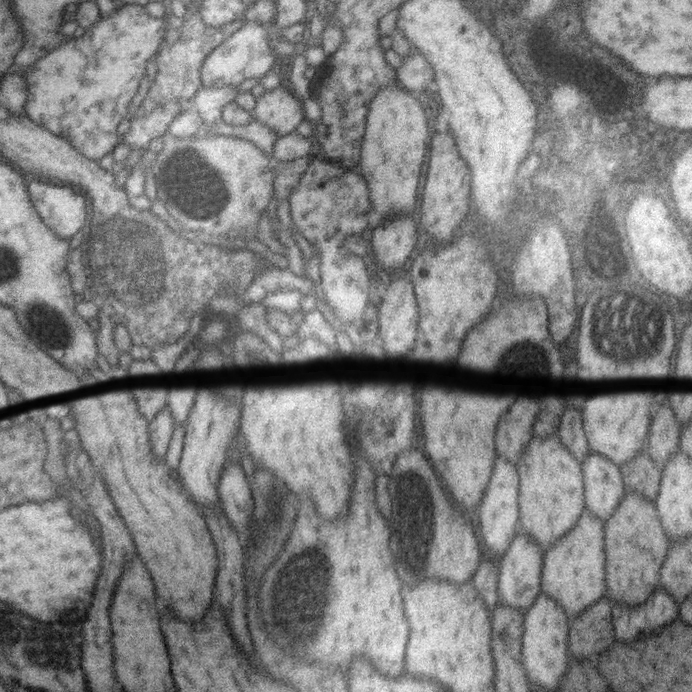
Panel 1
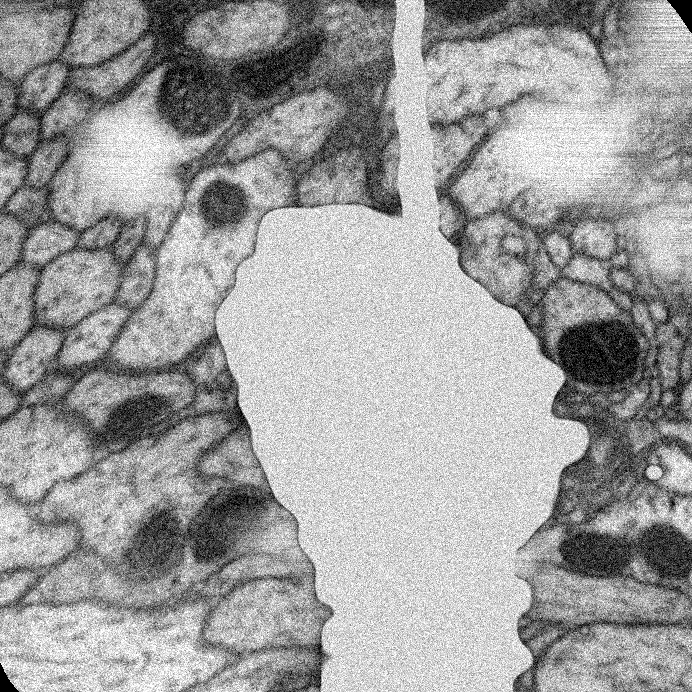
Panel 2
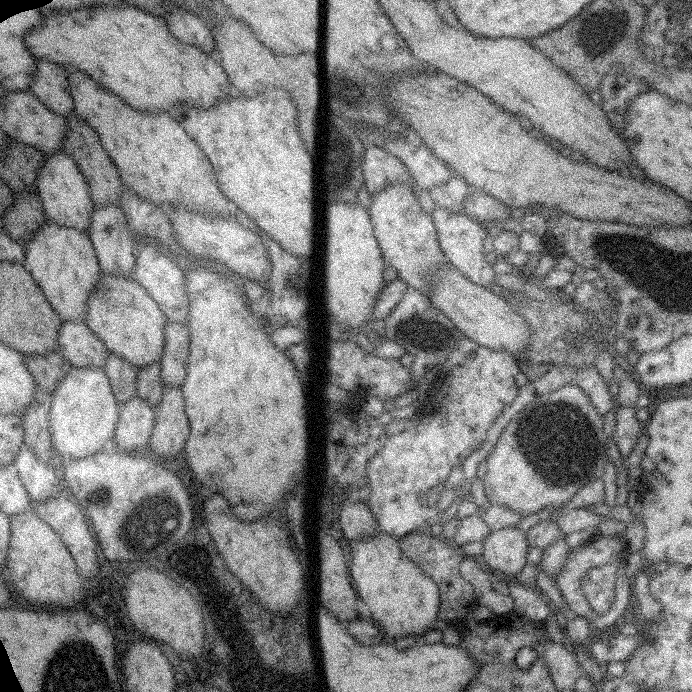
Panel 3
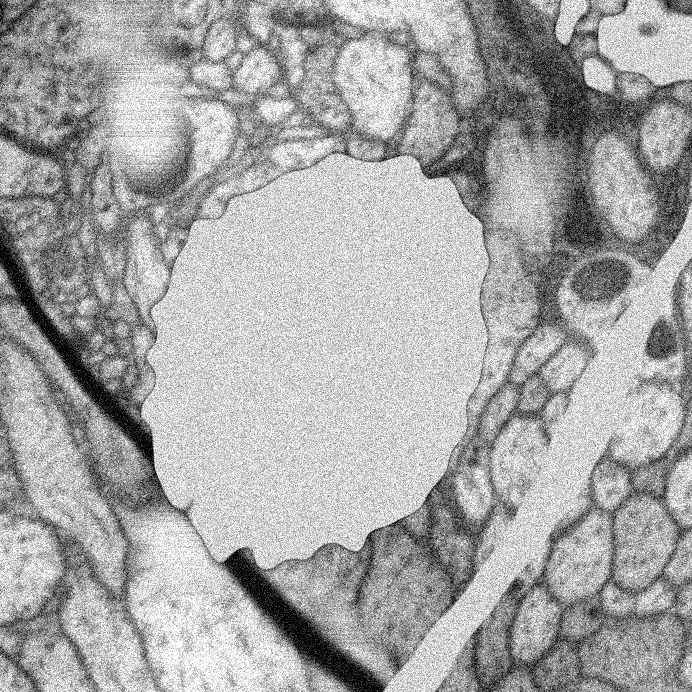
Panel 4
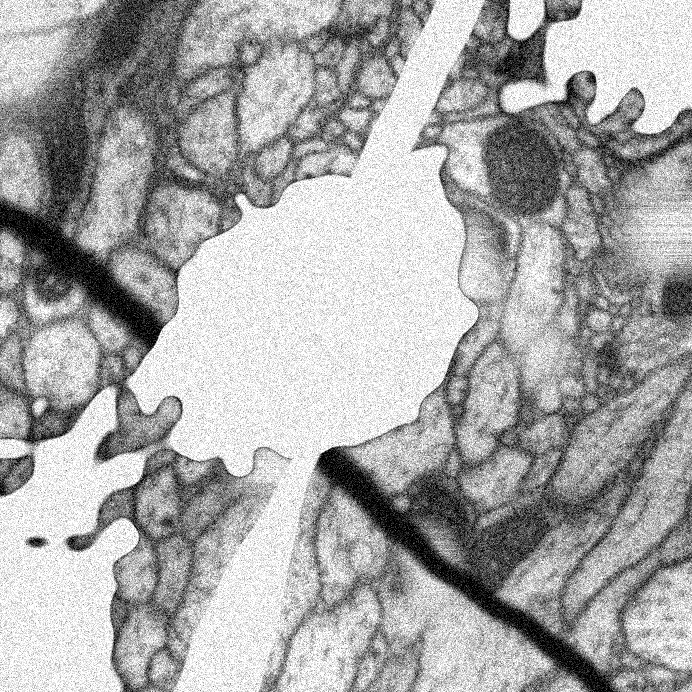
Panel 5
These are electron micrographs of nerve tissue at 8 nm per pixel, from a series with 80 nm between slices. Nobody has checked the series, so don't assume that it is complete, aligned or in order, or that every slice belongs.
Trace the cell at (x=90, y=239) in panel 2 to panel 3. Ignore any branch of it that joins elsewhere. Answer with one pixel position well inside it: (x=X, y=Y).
(x=123, y=376)

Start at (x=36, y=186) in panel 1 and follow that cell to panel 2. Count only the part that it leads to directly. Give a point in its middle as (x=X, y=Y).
(x=670, y=467)

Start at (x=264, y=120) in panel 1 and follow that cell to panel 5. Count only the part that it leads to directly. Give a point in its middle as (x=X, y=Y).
(x=375, y=77)

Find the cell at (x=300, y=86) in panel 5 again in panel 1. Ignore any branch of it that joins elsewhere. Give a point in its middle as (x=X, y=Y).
(x=395, y=133)

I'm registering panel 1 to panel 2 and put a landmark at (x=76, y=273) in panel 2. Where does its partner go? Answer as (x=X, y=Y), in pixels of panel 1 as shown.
(x=558, y=468)

